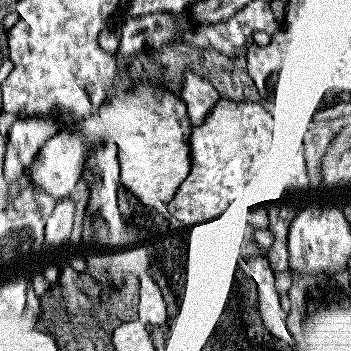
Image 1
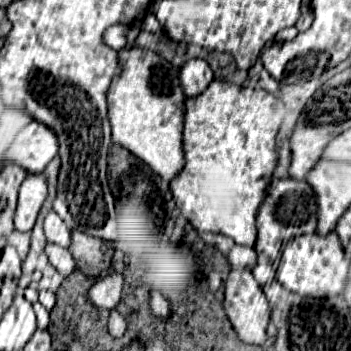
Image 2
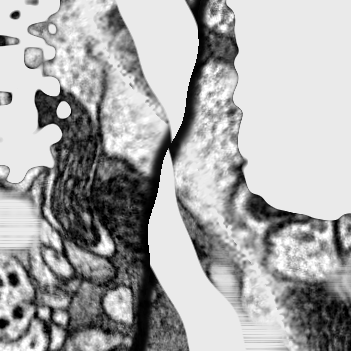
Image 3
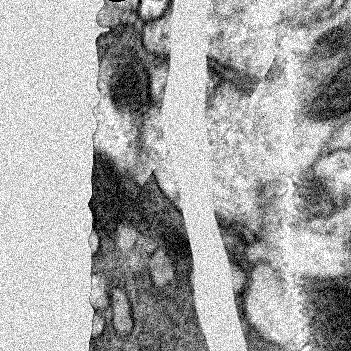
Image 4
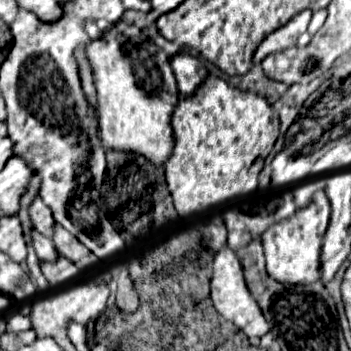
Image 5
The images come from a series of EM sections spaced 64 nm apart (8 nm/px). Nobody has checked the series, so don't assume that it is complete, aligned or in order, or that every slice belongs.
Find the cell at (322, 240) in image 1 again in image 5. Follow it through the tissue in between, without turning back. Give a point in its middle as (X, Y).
(293, 250)

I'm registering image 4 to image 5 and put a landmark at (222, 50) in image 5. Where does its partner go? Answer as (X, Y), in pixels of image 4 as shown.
(236, 53)

